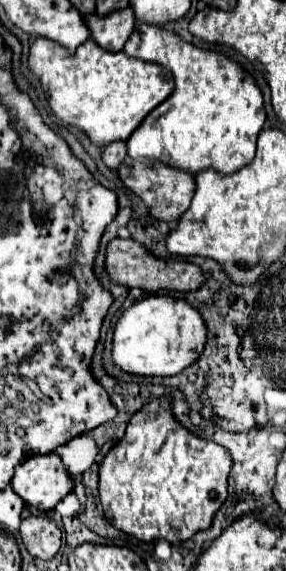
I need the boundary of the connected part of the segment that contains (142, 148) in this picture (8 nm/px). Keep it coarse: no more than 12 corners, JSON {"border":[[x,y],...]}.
{"border":[[164,27],[128,57],[172,95],[126,141],[132,159],[240,171],[264,127],[254,77]]}

